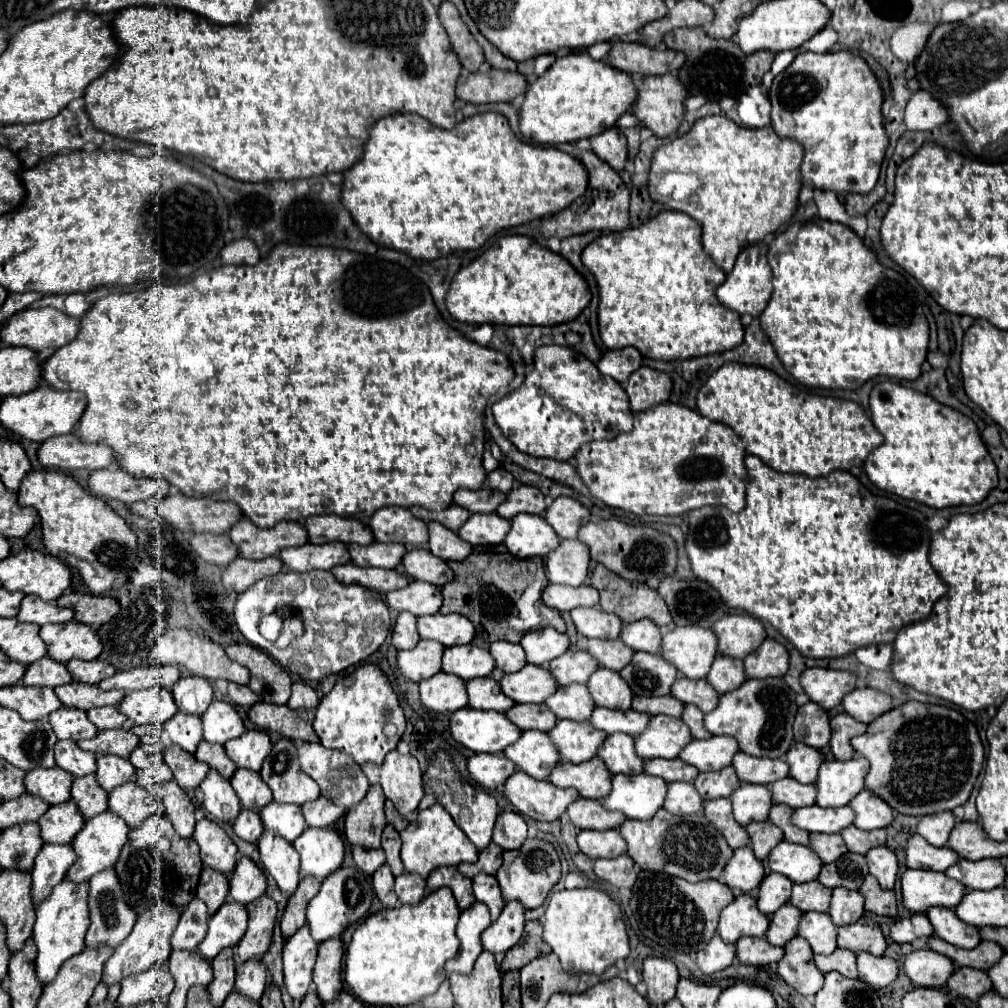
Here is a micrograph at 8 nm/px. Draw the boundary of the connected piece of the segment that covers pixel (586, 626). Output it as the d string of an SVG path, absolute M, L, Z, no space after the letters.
M574 608L572 612L572 620L578 628L580 634L588 636L588 638L618 638L620 630L622 630L622 622L618 616L608 614L600 608Z

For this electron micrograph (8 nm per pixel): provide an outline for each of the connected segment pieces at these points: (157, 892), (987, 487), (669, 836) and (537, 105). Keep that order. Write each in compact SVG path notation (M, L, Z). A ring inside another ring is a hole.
M156 812L146 818L142 826L130 830L128 842L124 844L116 862L116 872L124 888L124 896L134 910L148 910L156 900L168 900L178 908L184 908L196 896L196 884L202 872L200 848L194 838L180 838L164 812ZM162 836L172 840L172 848L158 854L154 852L154 844Z
M880 382L870 392L870 416L874 426L882 432L884 444L866 458L864 470L870 482L876 484L880 490L928 504L932 508L948 508L962 504L978 504L988 496L992 488L998 486L996 464L980 438L978 426L962 412L944 406L932 396L920 394L912 388L904 388L894 382Z
M660 808L650 820L626 820L618 830L628 842L628 856L632 856L642 870L664 872L688 882L720 878L726 862L734 854L724 834L716 830L704 814L676 816Z
M574 52L558 58L556 64L528 86L520 108L520 130L528 140L540 144L562 144L592 138L612 128L634 100L636 84L630 74L620 72L602 60L590 58L588 52Z

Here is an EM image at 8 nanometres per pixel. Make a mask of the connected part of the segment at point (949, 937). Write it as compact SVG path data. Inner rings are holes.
M934 906L928 910L928 918L934 926L934 934L960 948L976 948L980 944L980 928L964 924L954 910Z

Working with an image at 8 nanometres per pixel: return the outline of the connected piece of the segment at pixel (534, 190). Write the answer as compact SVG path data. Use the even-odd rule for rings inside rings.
M498 112L476 114L472 118L466 118L462 124L458 124L452 130L438 128L438 126L430 124L428 120L424 120L422 116L416 116L416 114L392 114L388 118L378 120L370 128L370 138L364 146L362 160L358 160L350 170L344 172L346 180L342 184L342 204L346 204L346 208L352 212L352 218L356 220L356 224L362 228L362 232L368 238L372 238L372 242L376 242L384 248L406 252L416 260L436 260L436 258L448 256L456 250L478 250L496 232L502 232L502 230L508 230L512 226L520 226L520 224L526 224L526 222L532 222L532 220L538 220L538 218L544 218L548 214L556 214L556 212L564 210L568 204L572 204L588 188L588 172L586 172L584 164L580 164L580 162L582 160L578 160L578 158L574 158L562 150L532 146L532 144L518 140L518 136L512 132L508 120Z

